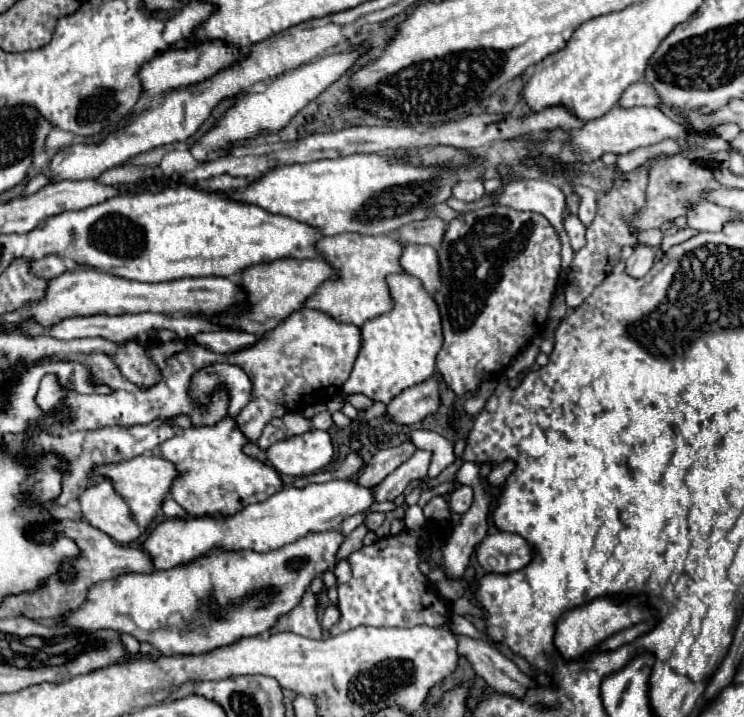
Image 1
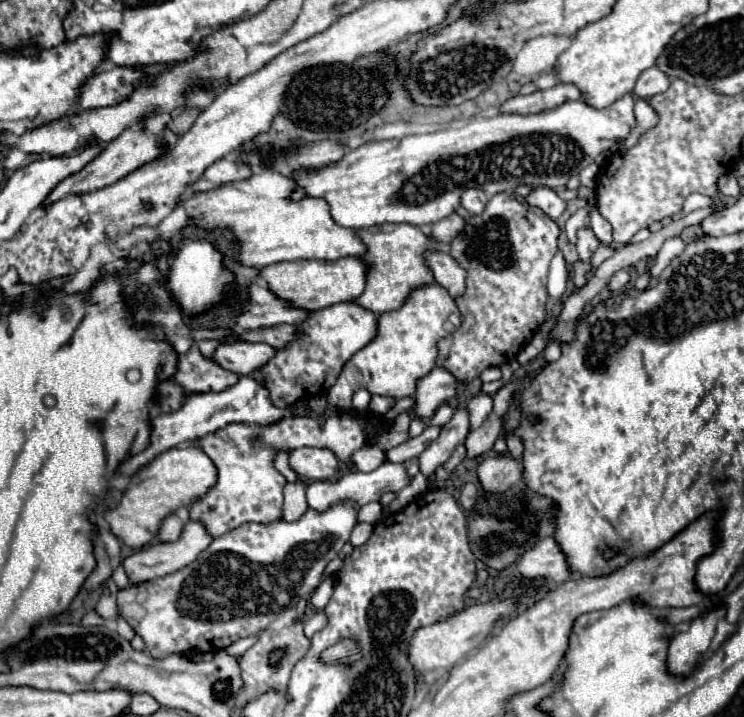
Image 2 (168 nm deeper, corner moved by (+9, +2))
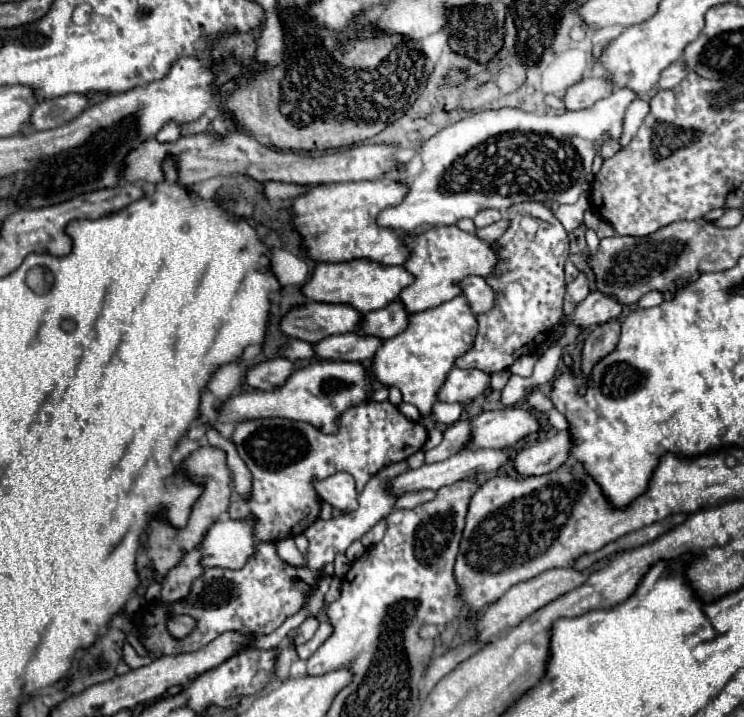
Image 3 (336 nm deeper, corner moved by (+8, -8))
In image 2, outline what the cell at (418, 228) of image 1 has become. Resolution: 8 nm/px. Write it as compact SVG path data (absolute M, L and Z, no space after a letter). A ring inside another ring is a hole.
M449 214L447 218L431 224L431 232L427 236L431 240L435 240L437 244L449 244L449 240L453 240L453 236L461 234L461 228L465 228L465 220L457 214Z

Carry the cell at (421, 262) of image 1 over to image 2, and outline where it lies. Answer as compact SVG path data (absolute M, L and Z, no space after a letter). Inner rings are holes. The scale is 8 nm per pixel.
M427 250L423 254L425 264L431 268L433 280L443 286L451 296L459 296L465 288L465 272L461 272L461 266L445 252L441 250Z

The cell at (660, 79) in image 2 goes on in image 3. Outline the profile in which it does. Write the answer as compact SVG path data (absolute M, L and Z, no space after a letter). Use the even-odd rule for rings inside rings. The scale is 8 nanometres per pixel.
M680 60L680 62L674 62L674 64L670 64L664 72L662 72L662 76L660 76L660 82L658 82L658 88L674 88L676 84L680 84L682 80L684 80L684 76L688 74L688 70L686 70L686 64Z

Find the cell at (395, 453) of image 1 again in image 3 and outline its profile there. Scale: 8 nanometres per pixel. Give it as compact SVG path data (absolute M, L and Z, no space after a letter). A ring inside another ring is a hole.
M458 420L456 424L448 426L444 432L444 440L440 446L426 452L426 462L440 462L450 458L452 454L460 452L464 446L472 442L472 420Z

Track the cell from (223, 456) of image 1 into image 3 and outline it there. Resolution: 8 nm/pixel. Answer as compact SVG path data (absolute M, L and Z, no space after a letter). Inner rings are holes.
M390 400L362 404L346 410L346 414L342 414L342 430L338 434L324 434L320 428L308 422L296 422L284 418L242 420L238 422L232 440L238 448L240 458L252 472L252 498L240 500L238 496L234 496L234 500L230 502L230 518L246 518L246 514L258 514L258 540L262 542L276 542L302 534L310 524L318 520L320 514L320 496L314 488L316 480L324 480L336 472L348 472L356 478L358 492L362 492L366 482L372 476L376 476L382 468L394 462L402 462L414 452L422 450L426 438L428 430L420 422L408 420Z

